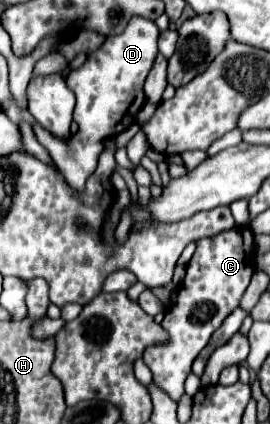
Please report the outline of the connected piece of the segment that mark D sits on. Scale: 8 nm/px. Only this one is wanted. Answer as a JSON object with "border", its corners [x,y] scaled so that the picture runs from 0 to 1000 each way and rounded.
{"border":[[[493,38],[470,66],[433,85],[396,85],[389,99],[322,127],[322,142],[307,156],[263,165],[248,179],[248,203],[270,212],[281,231],[281,250],[315,250],[315,269],[300,269],[300,292],[278,316],[256,325],[211,325],[152,297],[122,297],[144,335],[174,349],[189,363],[204,392],[226,401],[256,439],[307,448],[322,420],[352,401],[352,382],[367,377],[367,363],[381,354],[374,330],[396,321],[426,321],[456,307],[470,307],[507,283],[507,264],[537,245],[530,198],[567,160],[567,146],[581,137],[581,61],[567,47]]]}

